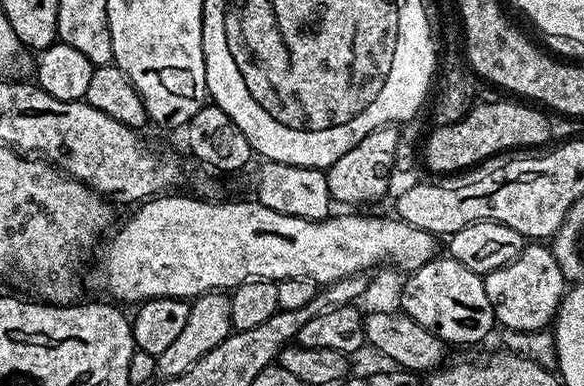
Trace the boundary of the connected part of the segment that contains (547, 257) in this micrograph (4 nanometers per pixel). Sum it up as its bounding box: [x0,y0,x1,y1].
[483,241,565,331]

